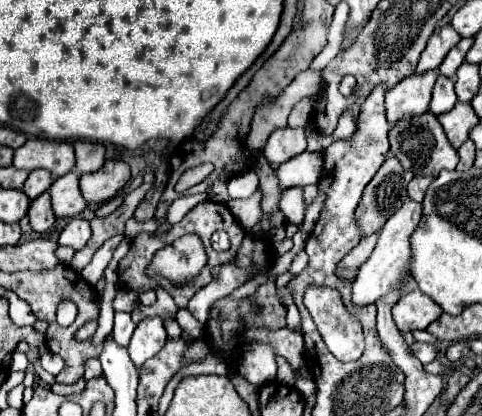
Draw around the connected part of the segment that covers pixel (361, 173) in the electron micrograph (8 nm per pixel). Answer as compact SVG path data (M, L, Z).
M377 85L369 97L365 99L365 103L361 105L359 117L357 117L357 133L347 139L347 141L335 141L333 145L327 147L325 151L325 161L329 167L329 187L319 185L321 191L327 193L327 201L325 207L321 211L321 217L313 229L313 233L307 239L307 255L309 255L309 265L303 269L301 275L297 275L295 279L289 281L287 289L293 293L293 301L299 307L301 313L305 313L305 305L303 305L303 293L307 289L307 285L329 285L341 291L341 295L345 297L345 303L353 303L351 301L351 287L353 281L343 279L337 275L337 267L341 263L341 259L359 245L361 241L361 231L355 219L355 209L363 197L363 189L365 185L375 177L375 173L379 171L379 167L383 165L387 153L389 153L389 141L387 141L387 133L389 133L389 123L385 117L385 89L383 85Z

